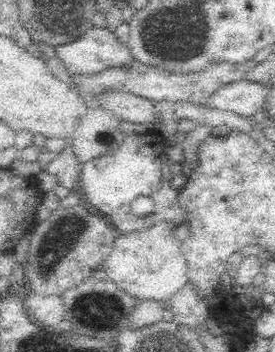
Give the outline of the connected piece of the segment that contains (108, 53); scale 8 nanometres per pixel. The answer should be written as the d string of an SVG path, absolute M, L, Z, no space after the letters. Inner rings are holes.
M92 27L77 40L56 46L51 50L56 55L69 75L95 74L108 68L128 67L134 56L125 39L120 38L114 27Z

